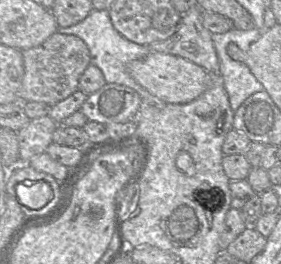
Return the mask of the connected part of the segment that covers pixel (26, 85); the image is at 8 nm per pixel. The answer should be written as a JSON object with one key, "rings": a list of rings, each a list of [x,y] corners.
{"rings":[[[56,32],[37,47],[22,50],[24,77],[18,91],[22,102],[45,102],[51,106],[79,89],[79,79],[91,63],[86,43],[75,35]]]}

